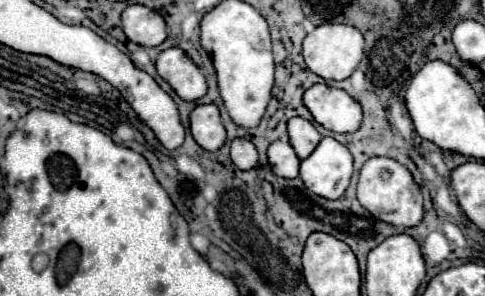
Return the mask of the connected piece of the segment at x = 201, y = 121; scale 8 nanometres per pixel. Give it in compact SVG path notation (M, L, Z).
M197 105L191 113L191 135L205 151L217 151L225 143L225 129L215 105Z

